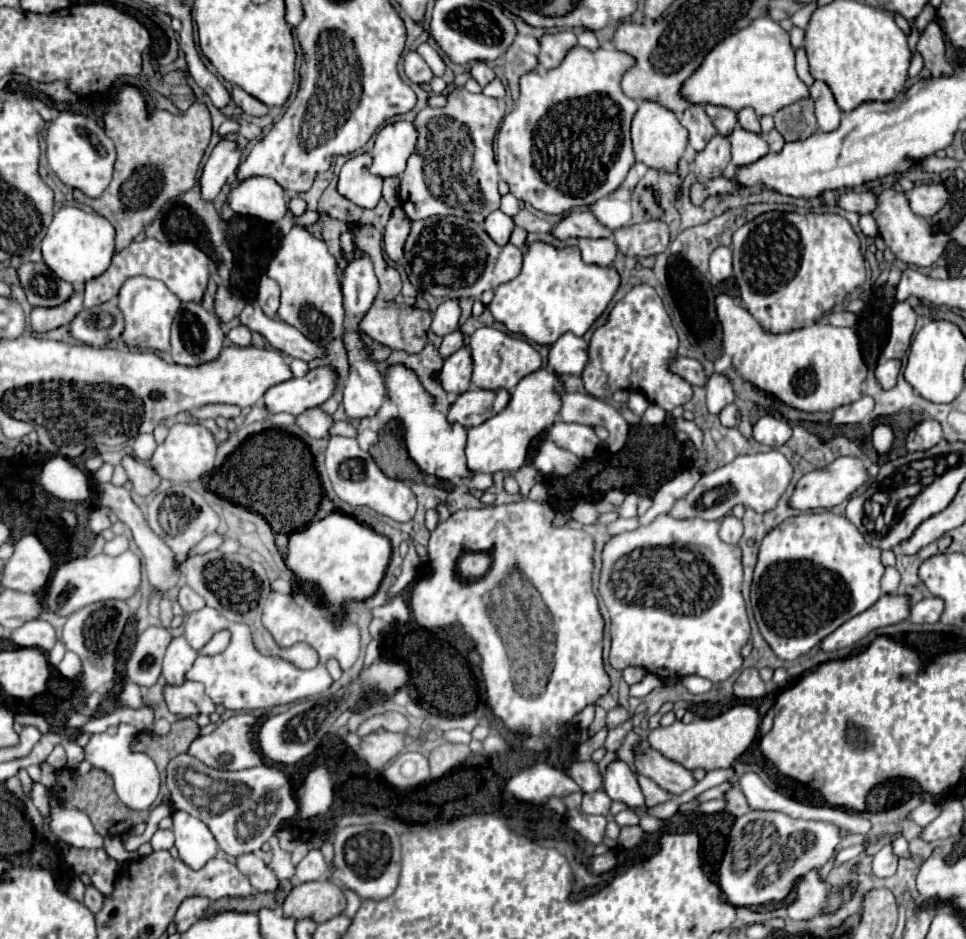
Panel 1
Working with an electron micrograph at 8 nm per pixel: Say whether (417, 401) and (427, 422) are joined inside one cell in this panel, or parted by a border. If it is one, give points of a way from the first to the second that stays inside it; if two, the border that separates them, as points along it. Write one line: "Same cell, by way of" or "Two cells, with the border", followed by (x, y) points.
Same cell, by way of (419, 412)

